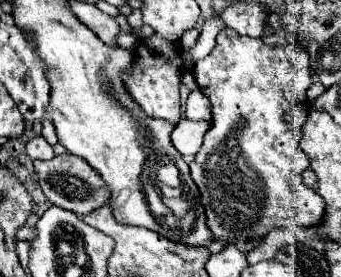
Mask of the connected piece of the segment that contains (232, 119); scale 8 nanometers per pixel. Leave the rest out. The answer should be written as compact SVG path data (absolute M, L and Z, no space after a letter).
M223 29L217 35L217 45L213 51L195 63L195 81L201 93L209 99L213 119L205 133L201 151L195 155L191 167L191 179L199 187L201 203L207 215L207 227L213 239L221 243L235 241L257 241L261 243L269 231L287 227L293 231L319 227L325 215L323 197L305 187L299 171L299 151L303 123L309 113L307 89L311 85L309 55L299 45L269 47L263 39L237 35L233 29Z

